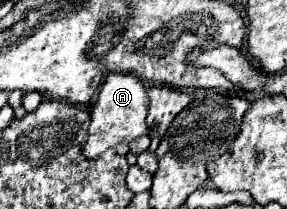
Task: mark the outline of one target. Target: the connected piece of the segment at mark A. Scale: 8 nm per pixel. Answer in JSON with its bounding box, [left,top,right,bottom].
[83,73,147,159]

